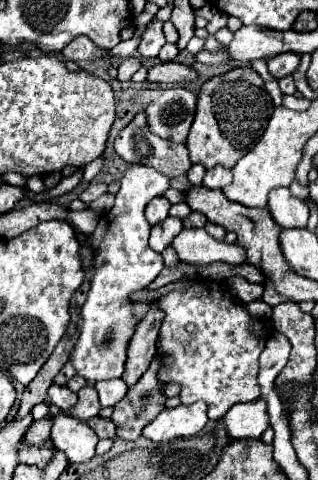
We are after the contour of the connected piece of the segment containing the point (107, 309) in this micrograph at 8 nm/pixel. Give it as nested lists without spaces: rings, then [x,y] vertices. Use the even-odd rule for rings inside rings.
[[[132,165],[120,183],[122,187],[116,193],[114,207],[100,217],[96,231],[88,237],[94,251],[94,277],[86,303],[82,305],[82,331],[70,355],[76,373],[88,383],[122,377],[128,359],[128,339],[132,339],[136,329],[136,317],[132,315],[134,301],[130,295],[146,289],[164,269],[162,255],[148,245],[151,225],[144,210],[150,199],[170,189],[168,177],[152,167]]]

